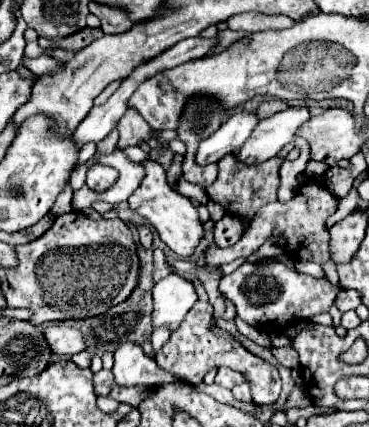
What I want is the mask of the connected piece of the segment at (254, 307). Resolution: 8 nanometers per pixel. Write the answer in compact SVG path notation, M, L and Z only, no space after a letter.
M273 261L243 263L237 271L221 279L219 291L235 303L239 319L267 333L281 333L303 319L329 311L339 289L333 287L327 279L315 279L311 275L299 273L295 269L285 267L283 263Z

